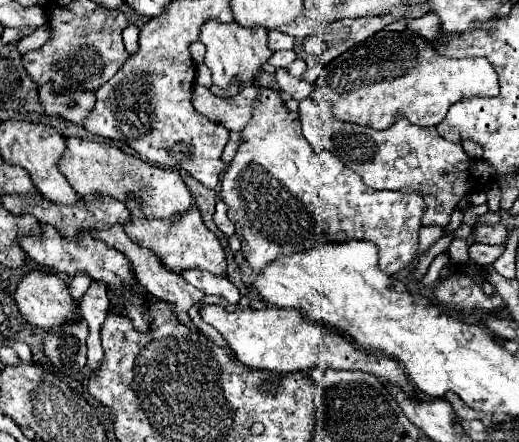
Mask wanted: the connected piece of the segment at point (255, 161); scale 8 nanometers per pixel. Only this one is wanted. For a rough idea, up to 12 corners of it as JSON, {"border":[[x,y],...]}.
{"border":[[274,89],[220,187],[254,273],[376,243],[417,256],[420,191],[376,191],[316,153]]}

